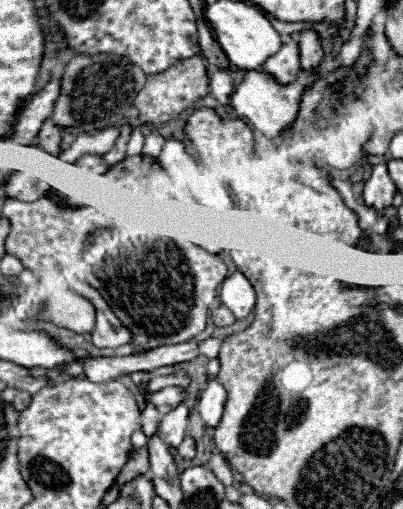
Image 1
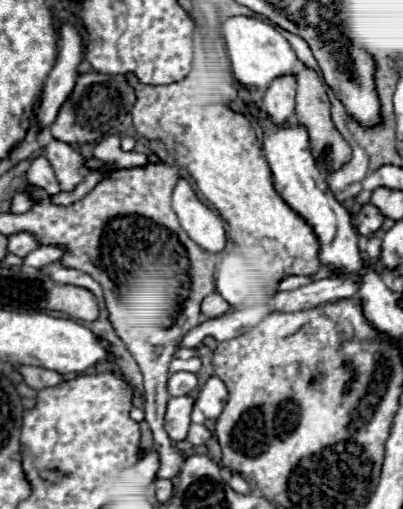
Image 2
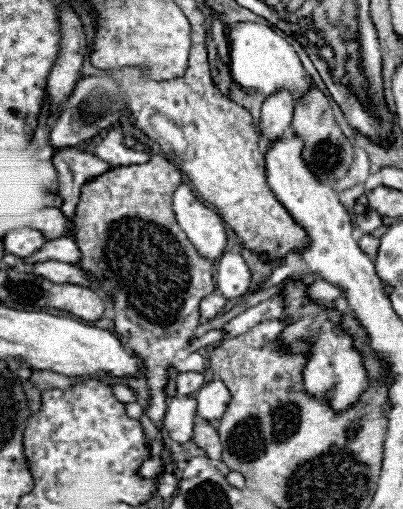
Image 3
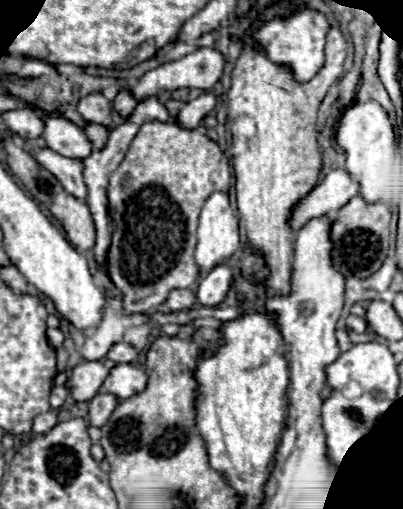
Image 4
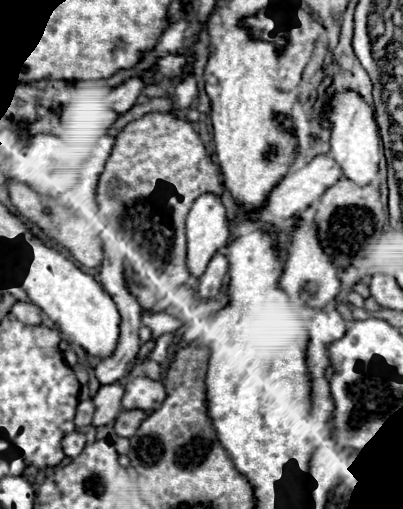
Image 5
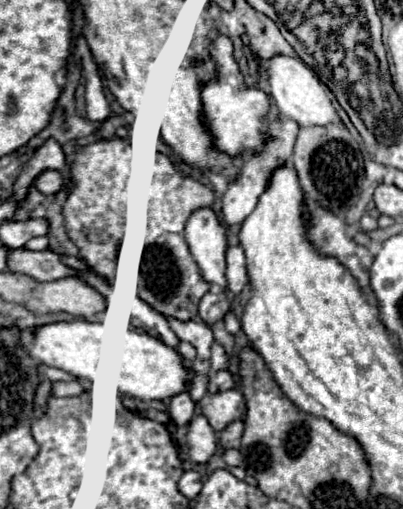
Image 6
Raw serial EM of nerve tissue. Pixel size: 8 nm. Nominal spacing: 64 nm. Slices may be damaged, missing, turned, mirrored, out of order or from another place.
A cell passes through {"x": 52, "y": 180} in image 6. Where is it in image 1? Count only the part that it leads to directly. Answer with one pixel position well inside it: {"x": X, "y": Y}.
{"x": 27, "y": 184}

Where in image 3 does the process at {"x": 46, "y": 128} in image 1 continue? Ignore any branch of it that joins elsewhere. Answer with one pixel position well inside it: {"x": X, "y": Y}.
{"x": 75, "y": 169}

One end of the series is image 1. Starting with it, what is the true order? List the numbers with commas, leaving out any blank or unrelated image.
1, 2, 3, 4, 5, 6

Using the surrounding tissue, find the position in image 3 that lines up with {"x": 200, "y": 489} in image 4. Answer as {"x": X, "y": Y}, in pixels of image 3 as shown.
{"x": 337, "y": 446}

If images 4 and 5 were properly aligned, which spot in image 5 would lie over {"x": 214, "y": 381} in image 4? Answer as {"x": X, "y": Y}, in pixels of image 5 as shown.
{"x": 235, "y": 381}

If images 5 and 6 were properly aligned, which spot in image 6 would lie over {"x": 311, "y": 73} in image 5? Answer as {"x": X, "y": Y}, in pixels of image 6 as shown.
{"x": 220, "y": 45}

